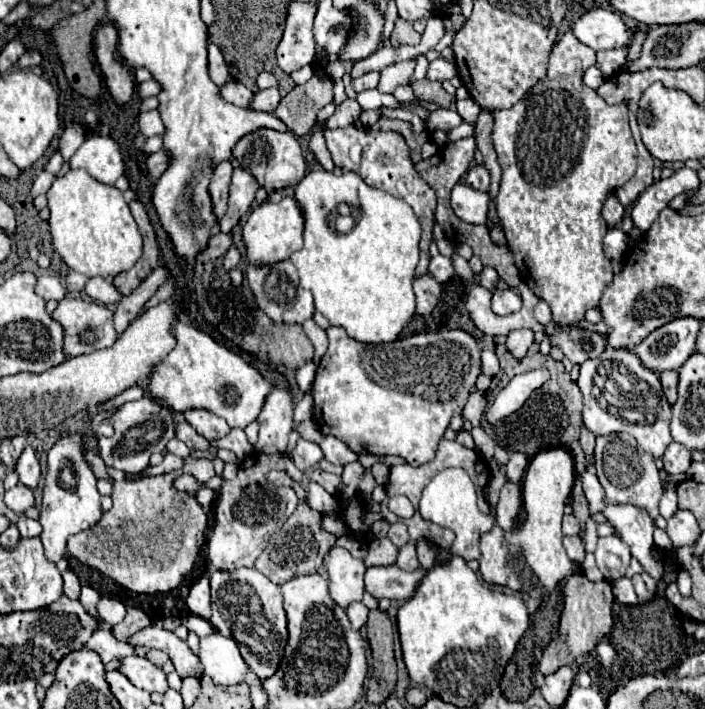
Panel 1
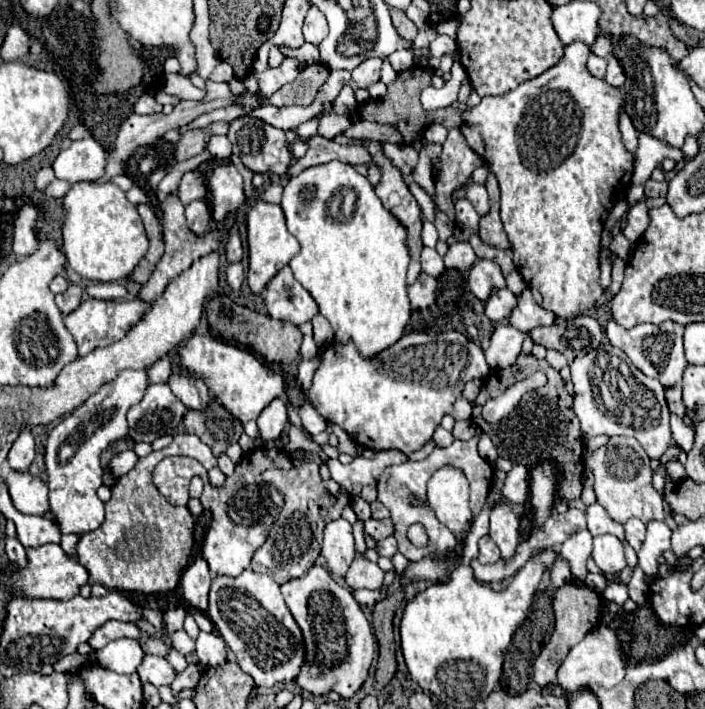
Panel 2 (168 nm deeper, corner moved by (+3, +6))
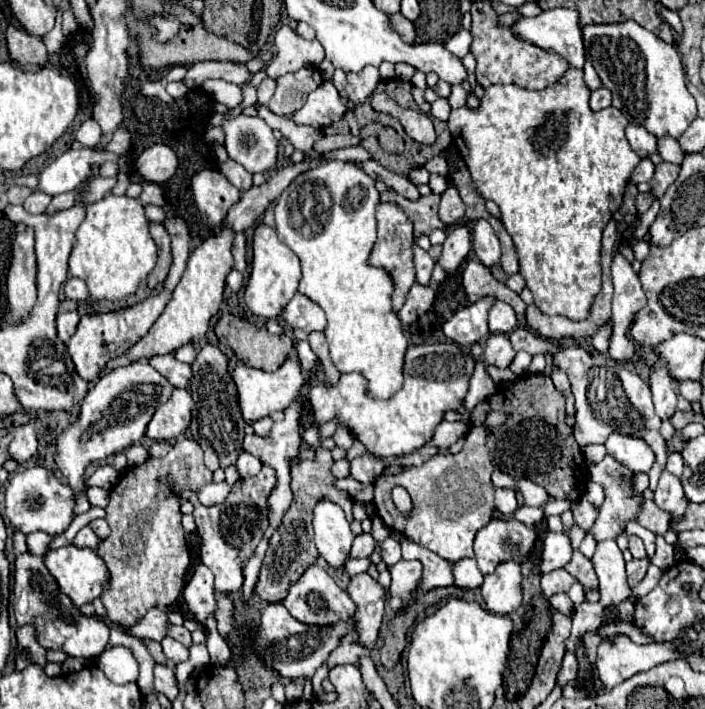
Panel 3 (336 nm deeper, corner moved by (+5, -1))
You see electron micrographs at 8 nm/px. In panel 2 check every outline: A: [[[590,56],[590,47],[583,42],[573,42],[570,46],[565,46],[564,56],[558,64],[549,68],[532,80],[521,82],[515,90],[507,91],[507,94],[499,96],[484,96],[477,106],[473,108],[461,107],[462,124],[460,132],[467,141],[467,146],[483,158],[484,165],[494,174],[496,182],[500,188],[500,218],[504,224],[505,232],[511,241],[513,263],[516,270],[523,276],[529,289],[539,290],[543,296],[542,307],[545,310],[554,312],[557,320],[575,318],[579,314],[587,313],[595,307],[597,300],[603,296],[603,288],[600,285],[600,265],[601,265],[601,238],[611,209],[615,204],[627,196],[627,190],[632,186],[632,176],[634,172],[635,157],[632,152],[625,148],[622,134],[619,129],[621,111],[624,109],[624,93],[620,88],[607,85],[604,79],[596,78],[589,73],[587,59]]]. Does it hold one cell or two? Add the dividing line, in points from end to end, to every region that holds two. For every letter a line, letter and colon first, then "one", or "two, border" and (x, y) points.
A: one

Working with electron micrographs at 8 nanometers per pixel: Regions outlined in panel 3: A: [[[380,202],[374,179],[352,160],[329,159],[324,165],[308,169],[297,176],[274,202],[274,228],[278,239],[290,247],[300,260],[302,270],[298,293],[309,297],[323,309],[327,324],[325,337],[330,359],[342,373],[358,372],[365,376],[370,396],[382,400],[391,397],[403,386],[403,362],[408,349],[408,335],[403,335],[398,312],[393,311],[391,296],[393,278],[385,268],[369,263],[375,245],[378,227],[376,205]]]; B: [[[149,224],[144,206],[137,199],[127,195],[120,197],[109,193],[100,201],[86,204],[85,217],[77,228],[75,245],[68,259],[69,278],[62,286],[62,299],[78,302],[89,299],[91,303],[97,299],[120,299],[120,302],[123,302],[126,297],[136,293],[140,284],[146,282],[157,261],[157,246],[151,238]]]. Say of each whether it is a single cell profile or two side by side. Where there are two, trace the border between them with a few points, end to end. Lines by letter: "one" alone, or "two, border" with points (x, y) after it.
A: one
B: two, border (69, 276), (72, 275), (80, 278), (86, 284), (89, 298)

